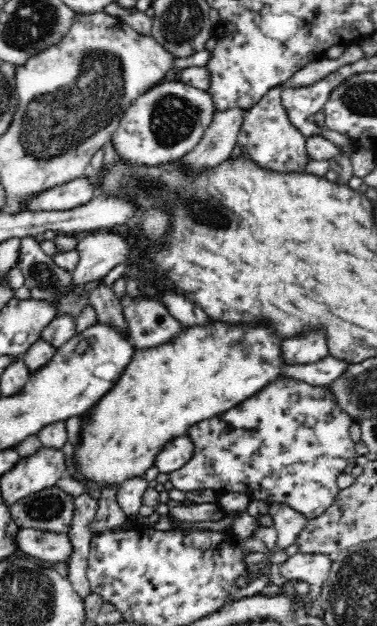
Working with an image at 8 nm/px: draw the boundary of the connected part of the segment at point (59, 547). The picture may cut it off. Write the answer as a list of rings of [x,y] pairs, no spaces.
[[[22,528],[17,536],[18,552],[51,567],[69,564],[72,542],[68,534]]]

